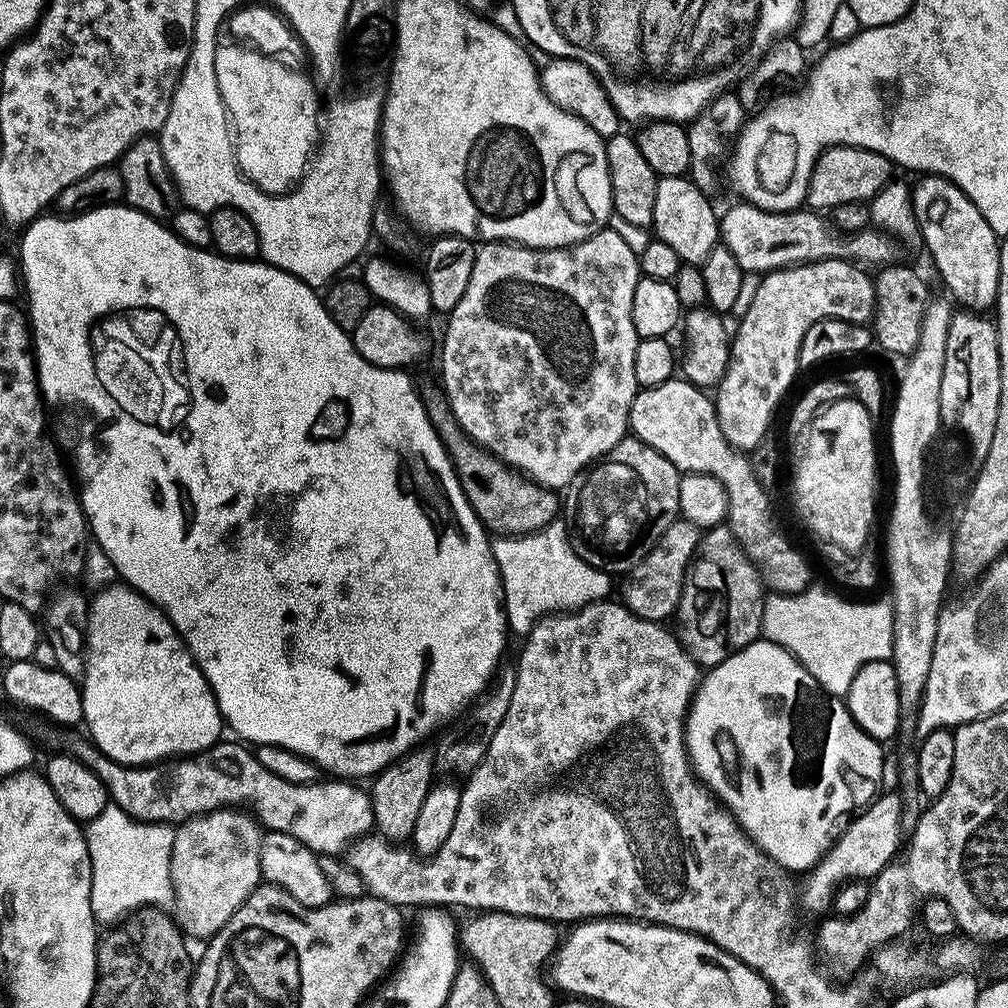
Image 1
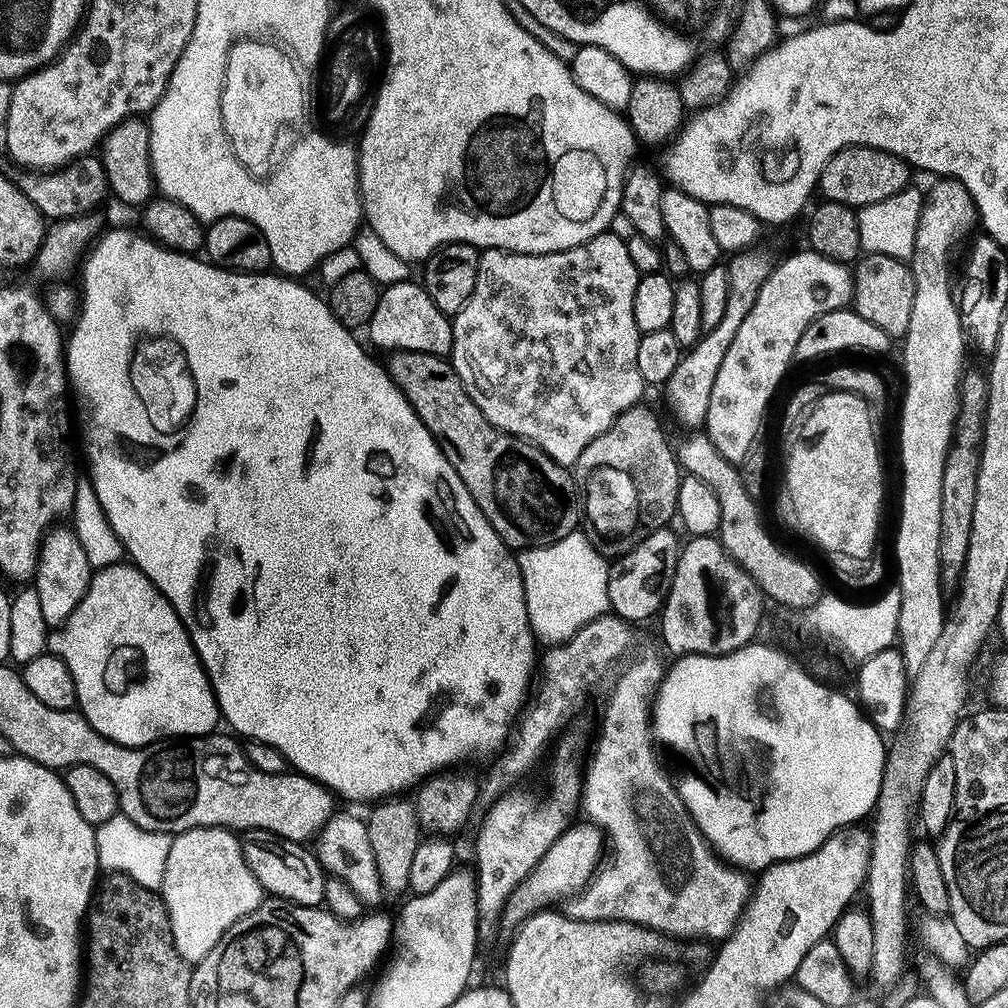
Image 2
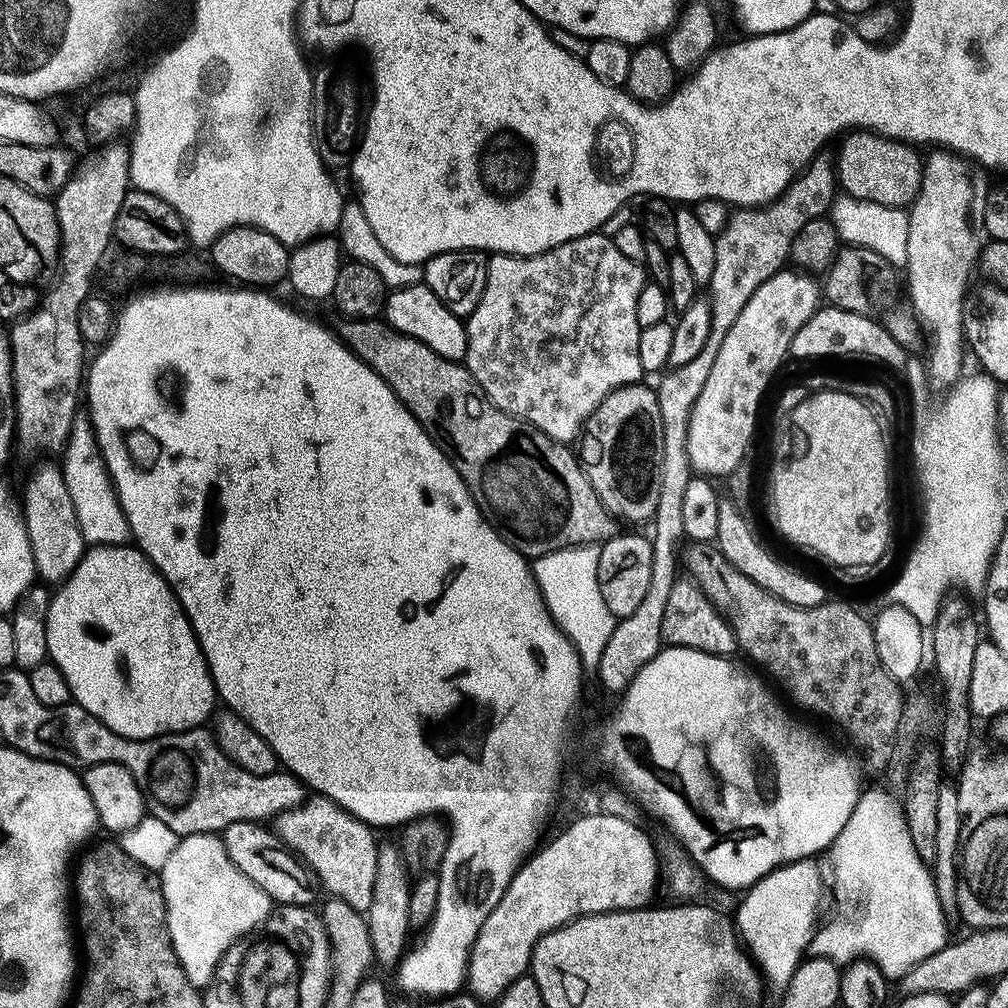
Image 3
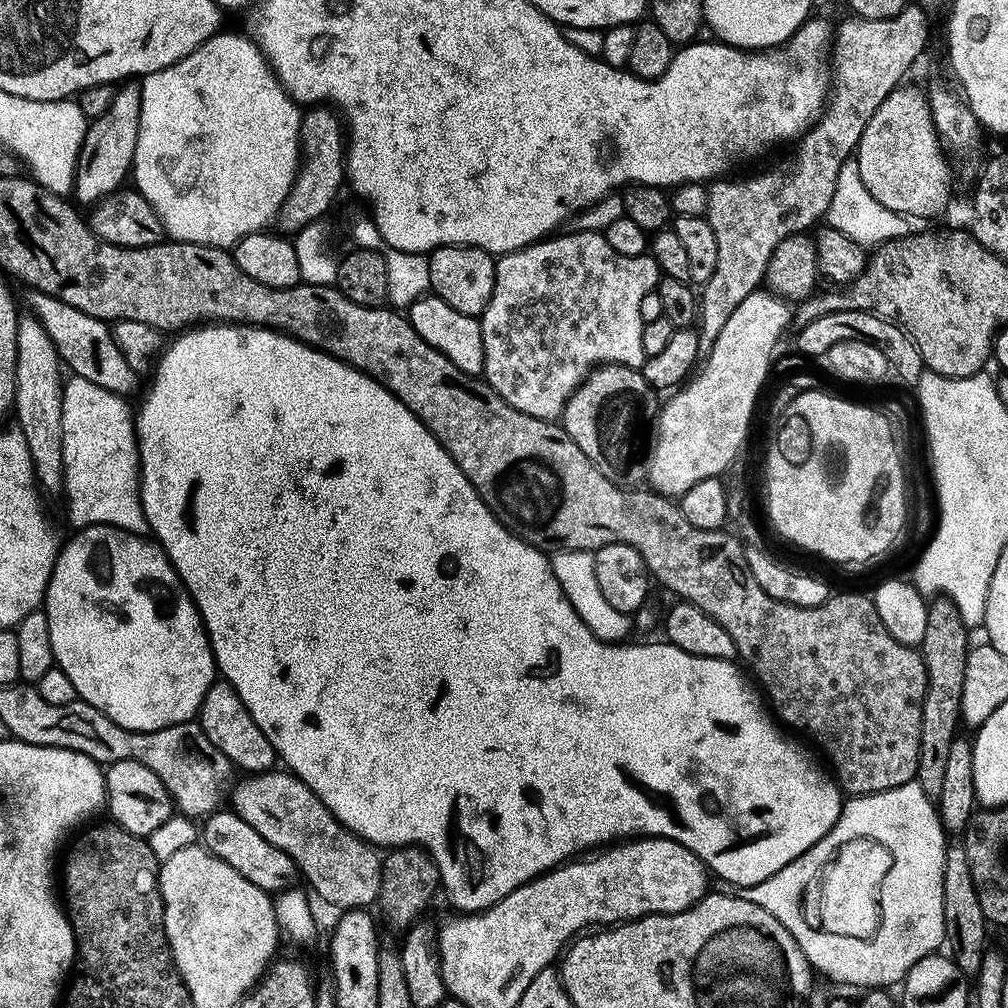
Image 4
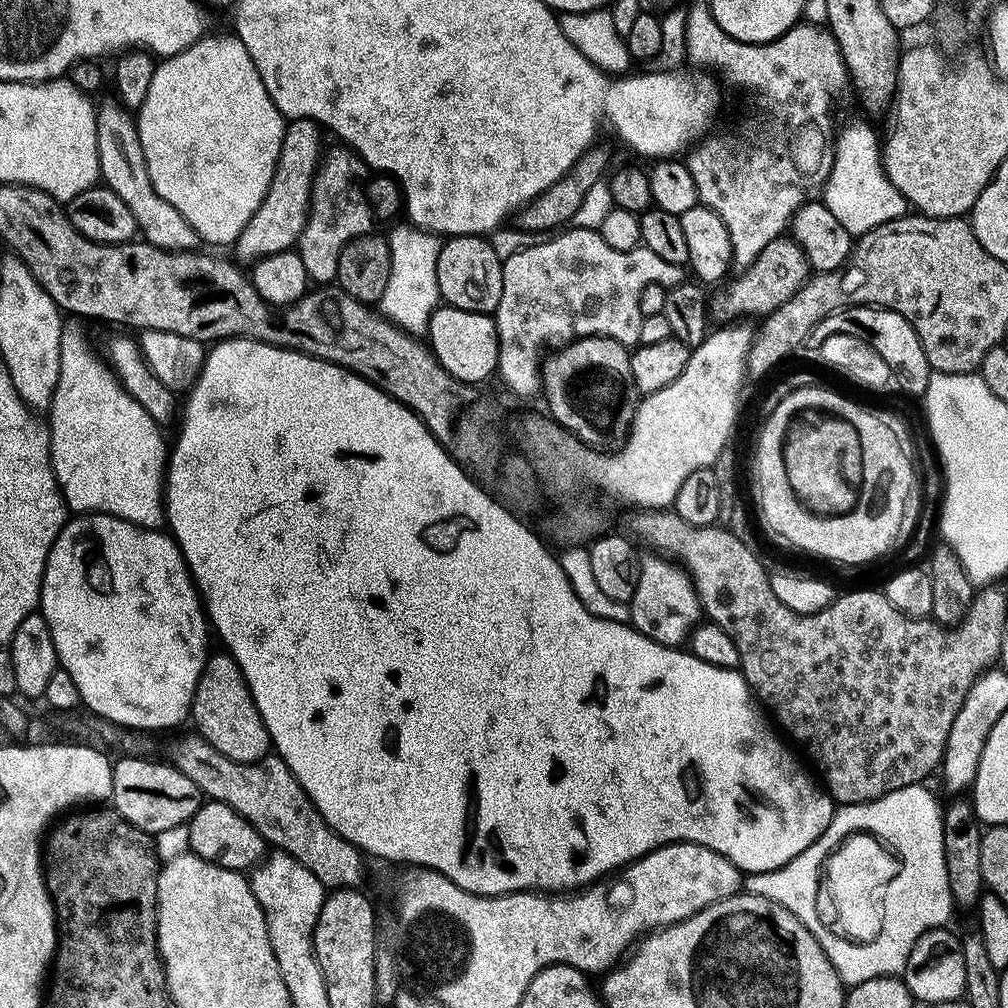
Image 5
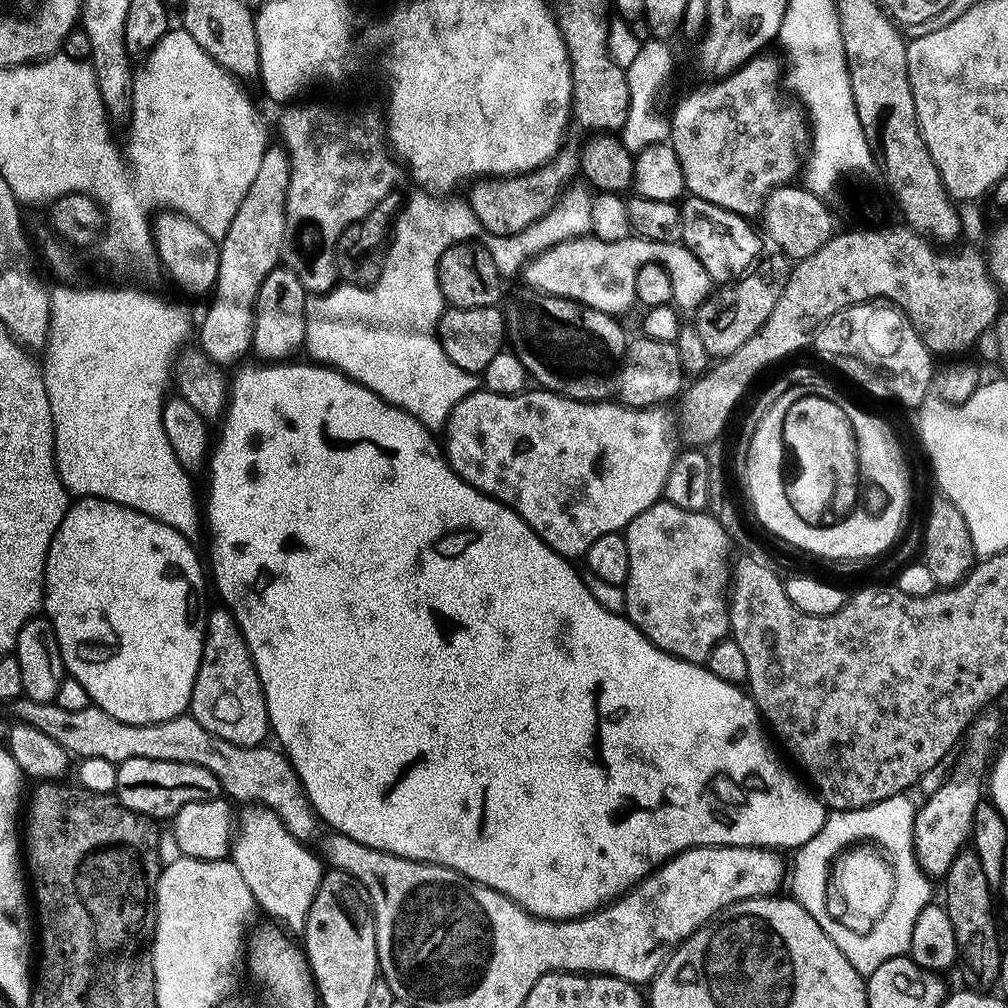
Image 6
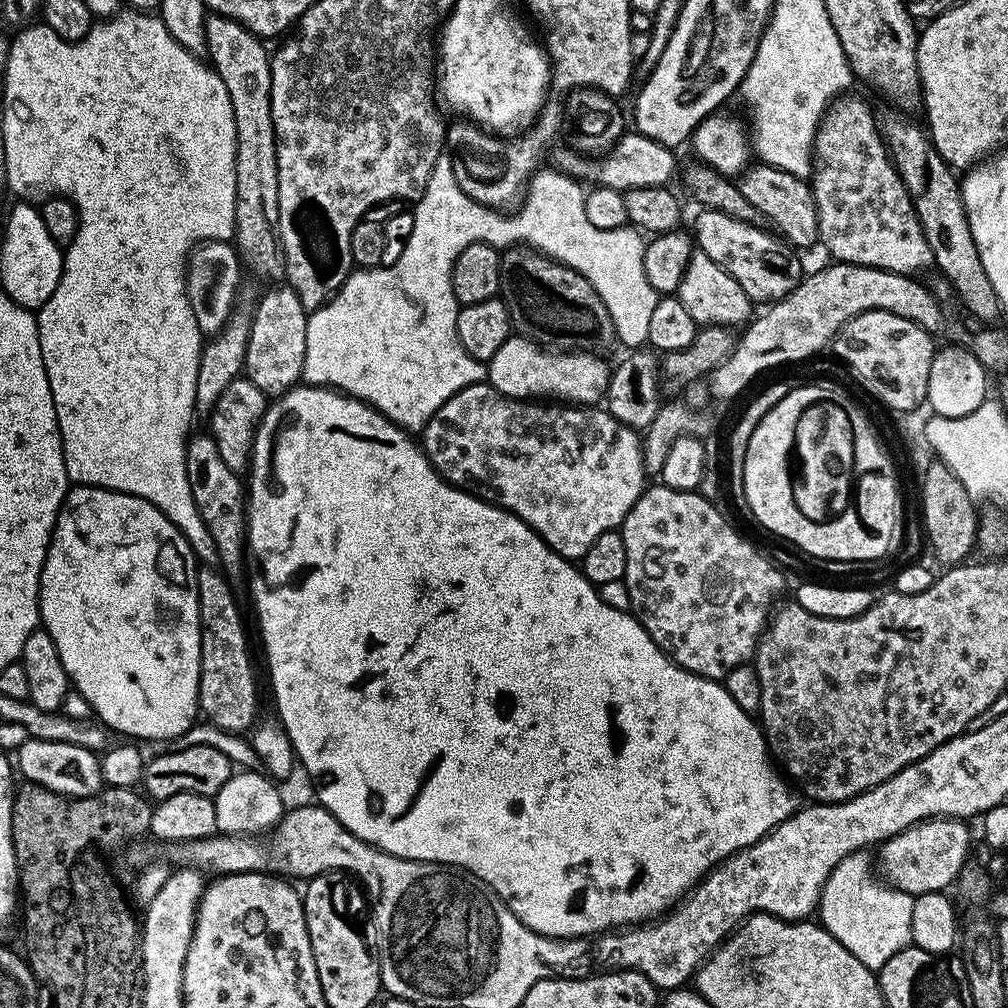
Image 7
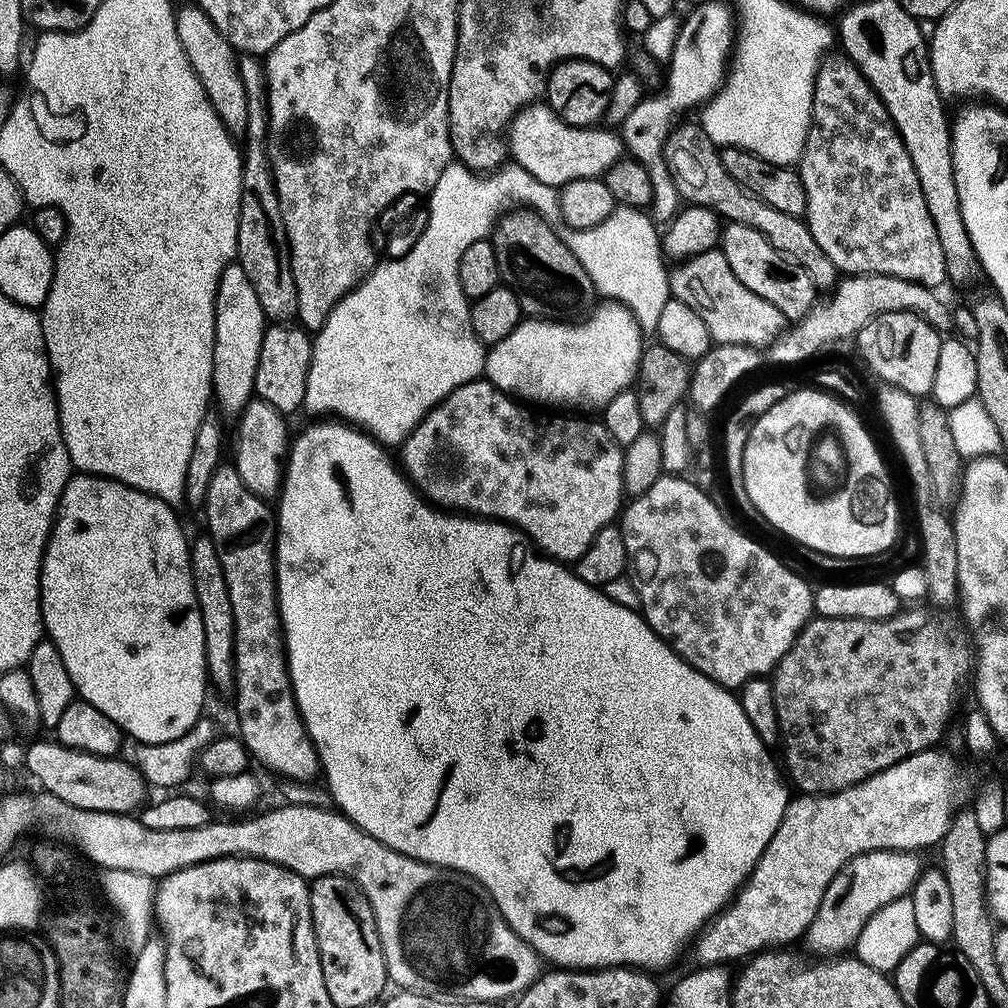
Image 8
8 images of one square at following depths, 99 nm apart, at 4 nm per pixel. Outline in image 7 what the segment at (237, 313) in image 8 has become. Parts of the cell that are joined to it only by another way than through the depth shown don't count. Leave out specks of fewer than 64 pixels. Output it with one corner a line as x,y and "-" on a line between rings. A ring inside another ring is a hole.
206,240
192,249
186,269
186,298
194,310
201,333
222,331
231,316
240,292
242,261
235,247
227,241

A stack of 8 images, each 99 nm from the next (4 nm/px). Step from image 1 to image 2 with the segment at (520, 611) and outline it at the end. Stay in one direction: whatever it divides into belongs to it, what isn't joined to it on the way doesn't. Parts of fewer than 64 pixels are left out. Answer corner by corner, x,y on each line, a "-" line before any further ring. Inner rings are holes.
577,530
572,532
566,538
562,538
553,544
547,544
544,548
525,548
519,553
518,563
520,565
520,577
522,578
522,586
526,594
526,610
528,617
532,623
532,632
535,634
537,641
543,642
545,645
551,646
553,644
565,644
567,640
572,640
576,634
584,626
590,622
594,622
599,616
609,615
610,609
608,606
608,570
610,567
609,561
602,555
599,547
595,548
586,537
583,536
583,531

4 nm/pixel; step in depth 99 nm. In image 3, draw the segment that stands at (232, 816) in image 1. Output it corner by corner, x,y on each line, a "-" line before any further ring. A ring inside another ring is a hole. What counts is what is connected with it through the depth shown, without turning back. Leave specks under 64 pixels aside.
203,832
185,836
159,869
160,885
168,907
168,933
174,950
186,970
186,978
198,989
212,983
220,959
236,940
255,932
274,907
273,900
226,854
219,835

